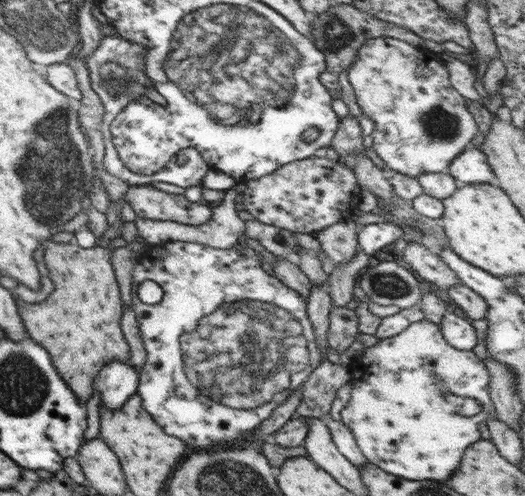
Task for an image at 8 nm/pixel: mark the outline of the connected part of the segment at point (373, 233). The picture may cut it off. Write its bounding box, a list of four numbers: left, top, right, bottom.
[357,220,407,256]

